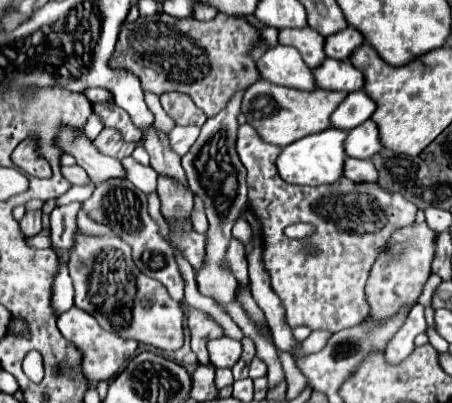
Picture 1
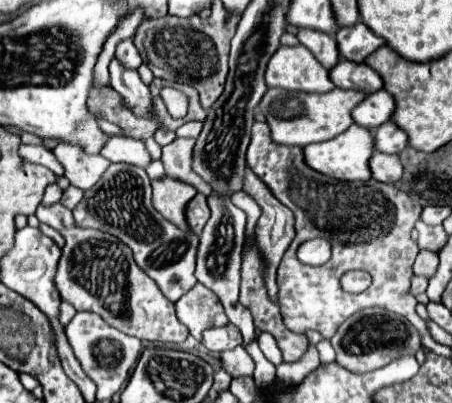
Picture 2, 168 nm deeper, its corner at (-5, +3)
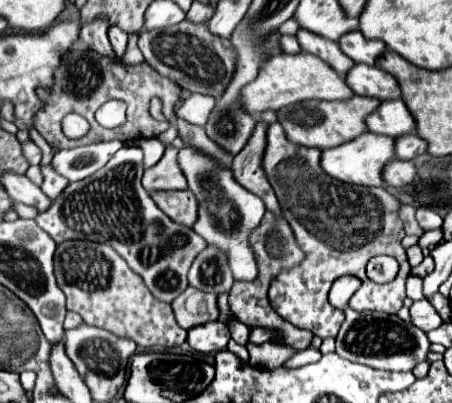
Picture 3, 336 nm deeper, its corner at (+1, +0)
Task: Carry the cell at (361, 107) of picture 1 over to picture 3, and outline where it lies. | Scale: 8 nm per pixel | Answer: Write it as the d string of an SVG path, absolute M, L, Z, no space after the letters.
M402 100L382 102L380 108L366 118L366 124L370 132L386 134L392 138L398 138L402 134L410 134L416 130L416 122Z

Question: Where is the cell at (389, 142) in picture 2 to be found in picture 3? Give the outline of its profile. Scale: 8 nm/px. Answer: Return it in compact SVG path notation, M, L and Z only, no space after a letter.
M406 134L396 138L396 158L400 160L412 160L418 154L424 154L428 148L428 142L422 140L418 134Z

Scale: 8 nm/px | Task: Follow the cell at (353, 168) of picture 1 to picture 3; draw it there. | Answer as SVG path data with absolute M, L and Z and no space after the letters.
M398 158L394 162L388 162L384 166L384 170L386 170L384 180L386 180L388 186L406 186L418 174L414 162L404 162L404 160L398 160Z

